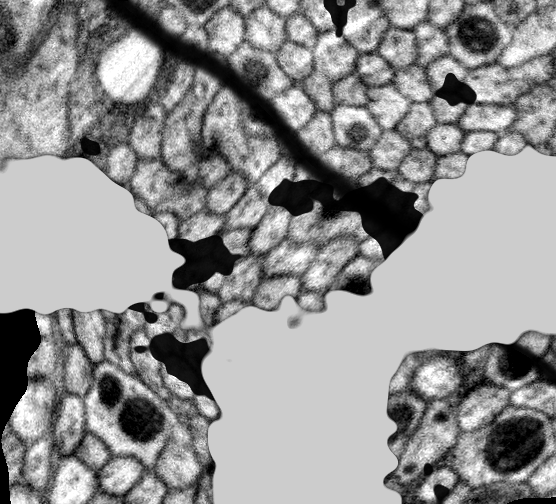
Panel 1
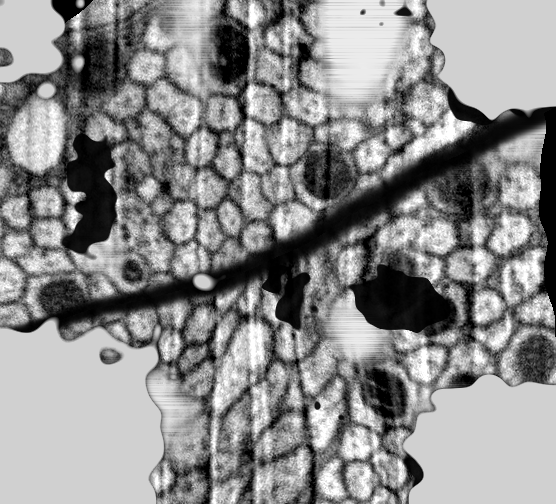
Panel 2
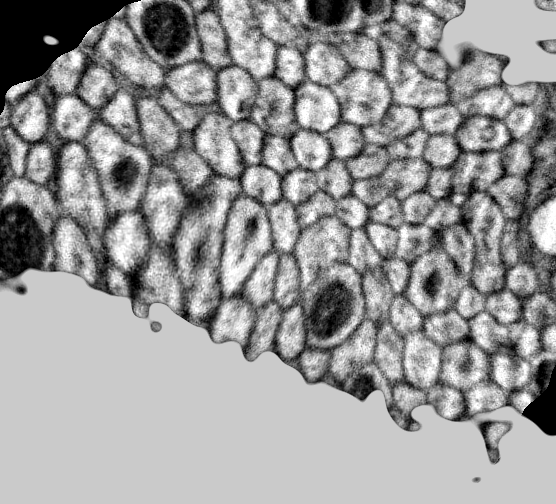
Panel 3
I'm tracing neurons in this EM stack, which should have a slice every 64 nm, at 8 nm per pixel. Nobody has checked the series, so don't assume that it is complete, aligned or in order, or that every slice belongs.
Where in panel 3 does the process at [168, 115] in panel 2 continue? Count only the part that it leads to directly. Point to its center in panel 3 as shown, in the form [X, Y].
[477, 133]

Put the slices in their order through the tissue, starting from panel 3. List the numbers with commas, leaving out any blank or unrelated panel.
3, 1, 2

